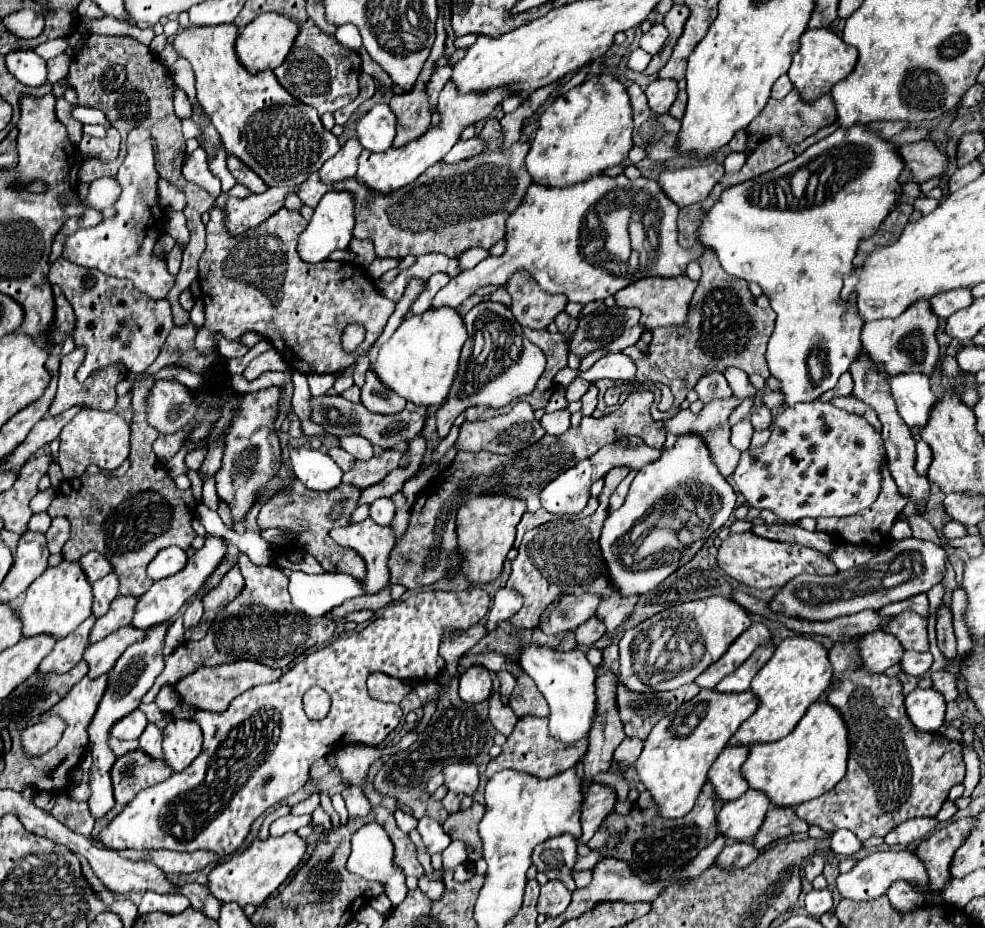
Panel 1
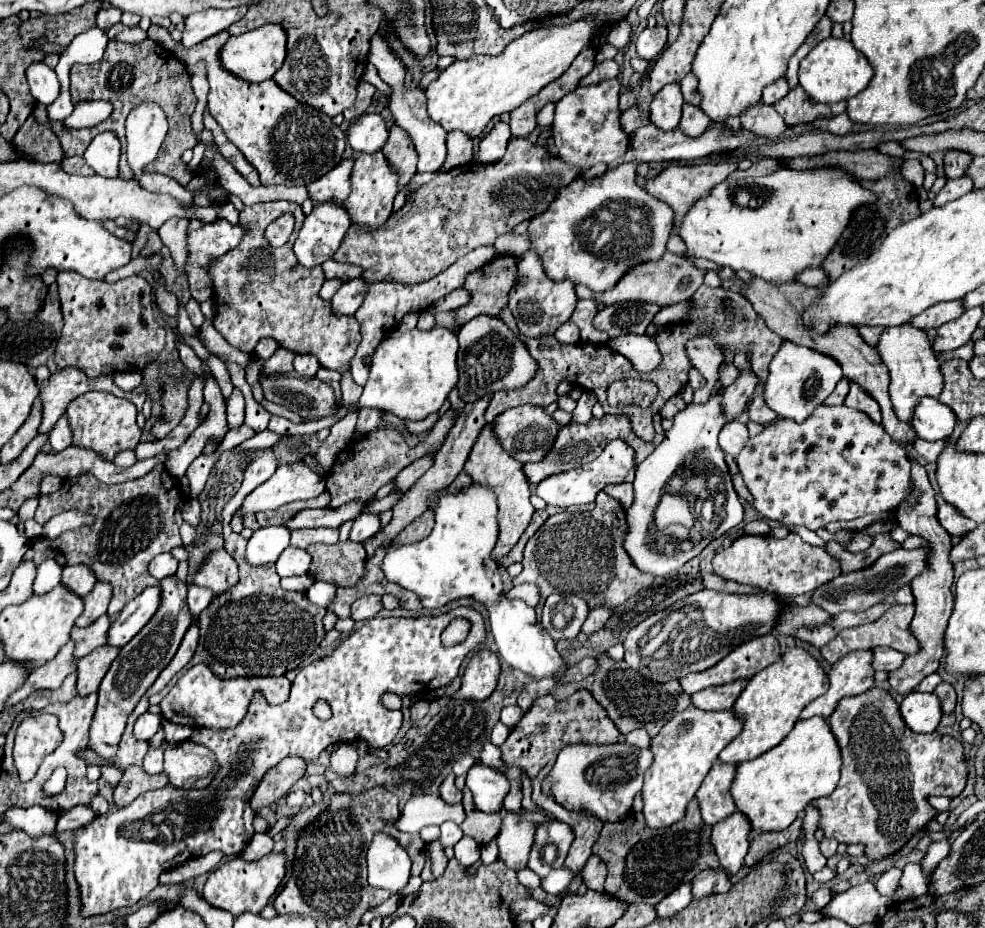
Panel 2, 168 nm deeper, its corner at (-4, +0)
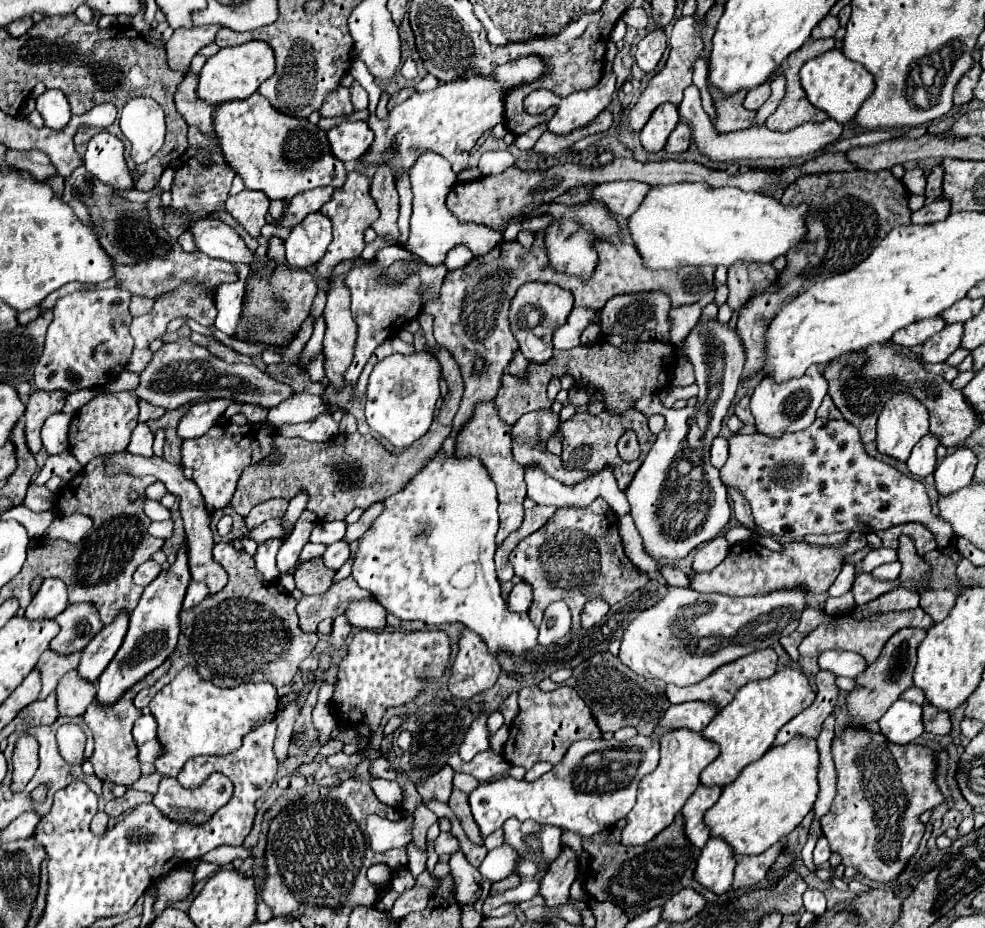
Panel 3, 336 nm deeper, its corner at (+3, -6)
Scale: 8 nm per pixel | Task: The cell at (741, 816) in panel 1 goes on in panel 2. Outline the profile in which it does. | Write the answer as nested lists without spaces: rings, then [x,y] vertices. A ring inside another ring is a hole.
[[[736,812],[712,828],[710,842],[714,846],[722,870],[728,876],[734,876],[744,866],[750,836],[752,830],[748,830],[748,822],[744,822],[744,818],[740,818],[740,814]]]

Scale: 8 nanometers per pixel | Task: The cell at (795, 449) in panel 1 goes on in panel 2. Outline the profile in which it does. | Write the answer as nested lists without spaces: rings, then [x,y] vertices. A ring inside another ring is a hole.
[[[818,406],[804,422],[778,418],[758,436],[750,438],[736,456],[740,474],[754,496],[754,508],[768,520],[784,526],[806,526],[808,530],[824,528],[828,522],[854,520],[866,514],[896,510],[912,492],[910,460],[904,448],[864,412],[848,406]]]

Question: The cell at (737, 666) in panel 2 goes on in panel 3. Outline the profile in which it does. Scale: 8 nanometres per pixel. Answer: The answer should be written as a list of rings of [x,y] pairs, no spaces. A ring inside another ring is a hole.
[[[763,648],[753,652],[751,656],[743,656],[741,660],[733,660],[733,664],[723,664],[721,668],[717,668],[717,672],[713,672],[713,676],[707,676],[705,680],[691,684],[691,686],[673,686],[667,684],[667,698],[671,700],[671,704],[681,704],[681,702],[689,702],[689,700],[705,700],[705,702],[715,702],[719,708],[727,706],[737,690],[741,686],[745,686],[751,680],[763,680],[775,674],[775,666],[777,666],[777,654],[773,648]]]

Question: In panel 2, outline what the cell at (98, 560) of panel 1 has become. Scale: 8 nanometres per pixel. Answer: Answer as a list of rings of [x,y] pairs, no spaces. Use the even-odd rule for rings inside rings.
[[[64,566],[60,584],[82,598],[92,590],[96,578],[92,576],[92,570],[88,570],[88,566]]]

